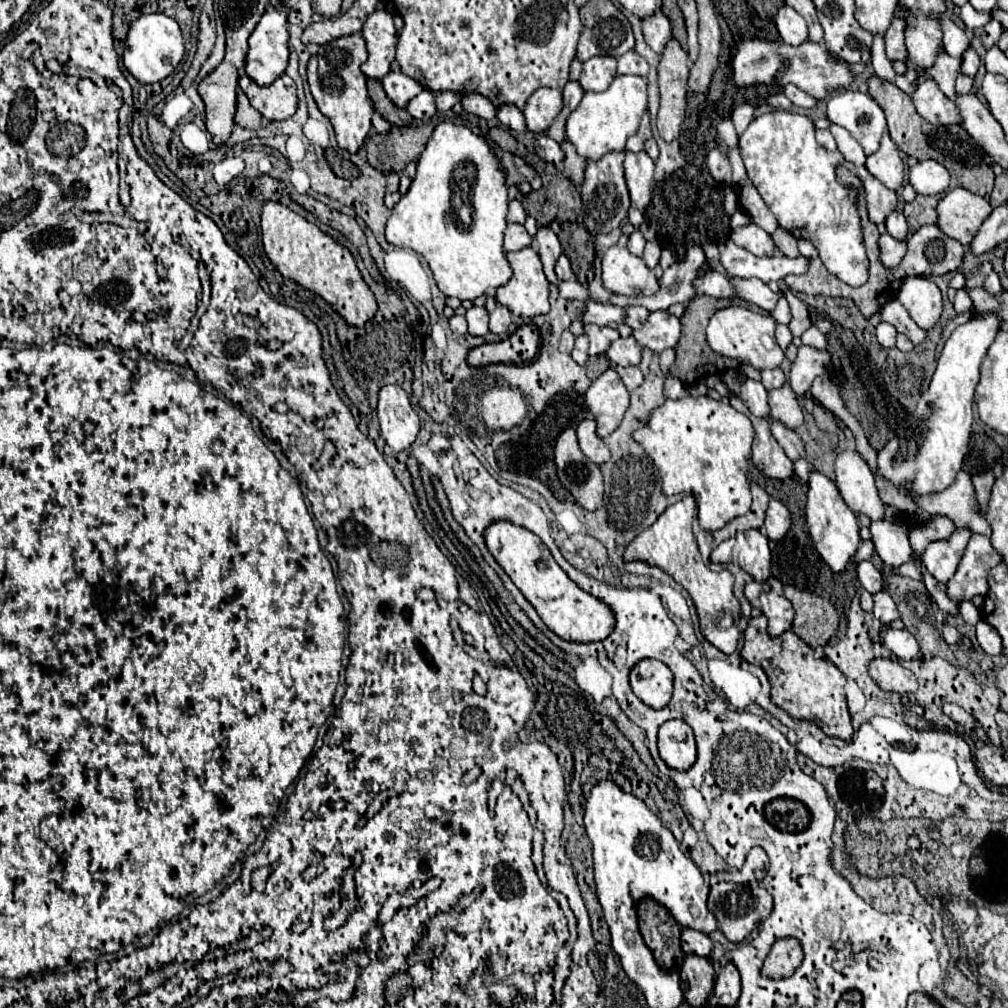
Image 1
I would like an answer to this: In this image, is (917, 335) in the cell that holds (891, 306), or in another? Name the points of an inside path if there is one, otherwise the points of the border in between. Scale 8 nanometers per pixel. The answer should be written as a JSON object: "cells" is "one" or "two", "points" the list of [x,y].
{"cells":"one","points":[[904,320]]}

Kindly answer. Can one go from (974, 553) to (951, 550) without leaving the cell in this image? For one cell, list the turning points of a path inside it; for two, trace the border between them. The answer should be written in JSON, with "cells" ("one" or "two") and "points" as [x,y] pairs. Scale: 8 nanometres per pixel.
{"cells":"two","points":[[946,584],[954,577],[955,570],[958,569],[959,558],[962,557],[963,550],[973,534]]}

